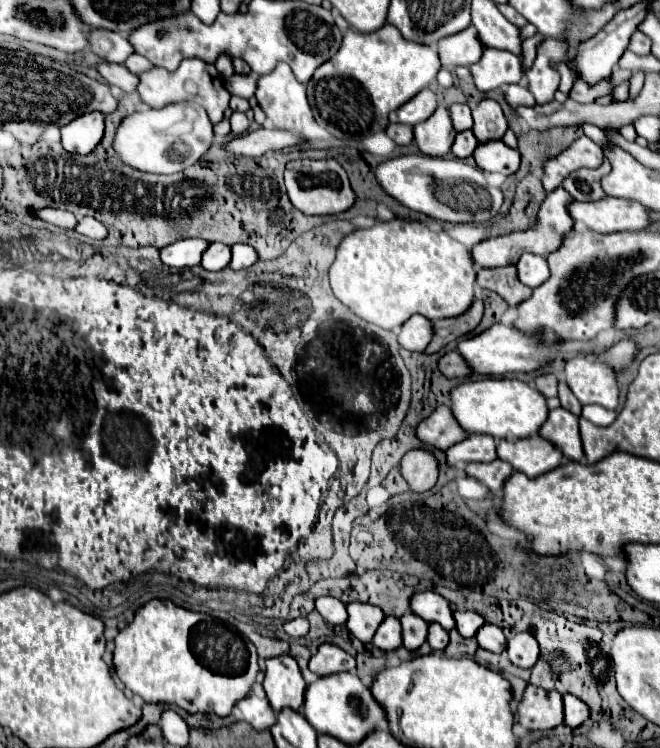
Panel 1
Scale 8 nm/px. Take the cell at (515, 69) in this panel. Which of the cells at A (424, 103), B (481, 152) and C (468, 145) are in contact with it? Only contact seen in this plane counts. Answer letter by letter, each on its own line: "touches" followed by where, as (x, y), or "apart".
A: apart
B: apart
C: apart

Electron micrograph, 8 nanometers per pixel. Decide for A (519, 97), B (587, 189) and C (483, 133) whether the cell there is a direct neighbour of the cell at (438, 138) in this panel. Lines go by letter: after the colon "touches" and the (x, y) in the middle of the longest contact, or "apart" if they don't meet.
A: apart
B: apart
C: apart

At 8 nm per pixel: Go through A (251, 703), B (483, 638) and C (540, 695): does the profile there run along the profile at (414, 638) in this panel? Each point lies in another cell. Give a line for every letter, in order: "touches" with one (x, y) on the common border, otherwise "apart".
A: apart
B: apart
C: apart

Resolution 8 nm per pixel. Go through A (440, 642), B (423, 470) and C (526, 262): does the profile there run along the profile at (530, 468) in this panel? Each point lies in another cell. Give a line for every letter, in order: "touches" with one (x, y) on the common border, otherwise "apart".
A: apart
B: apart
C: apart

